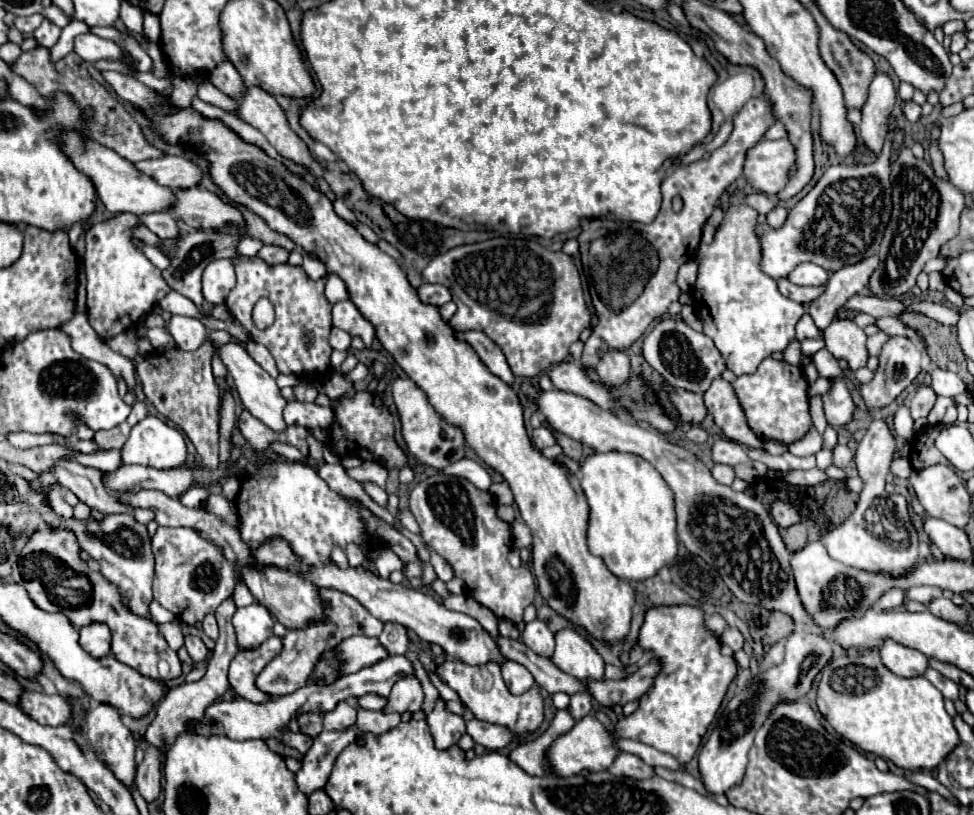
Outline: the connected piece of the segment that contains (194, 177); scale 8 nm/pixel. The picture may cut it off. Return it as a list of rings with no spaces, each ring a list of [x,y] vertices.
[[[158,157],[158,159],[146,159],[146,161],[138,161],[134,163],[134,167],[152,177],[154,181],[158,181],[164,187],[170,189],[186,189],[186,187],[194,187],[200,181],[200,167],[188,159],[182,157]]]

